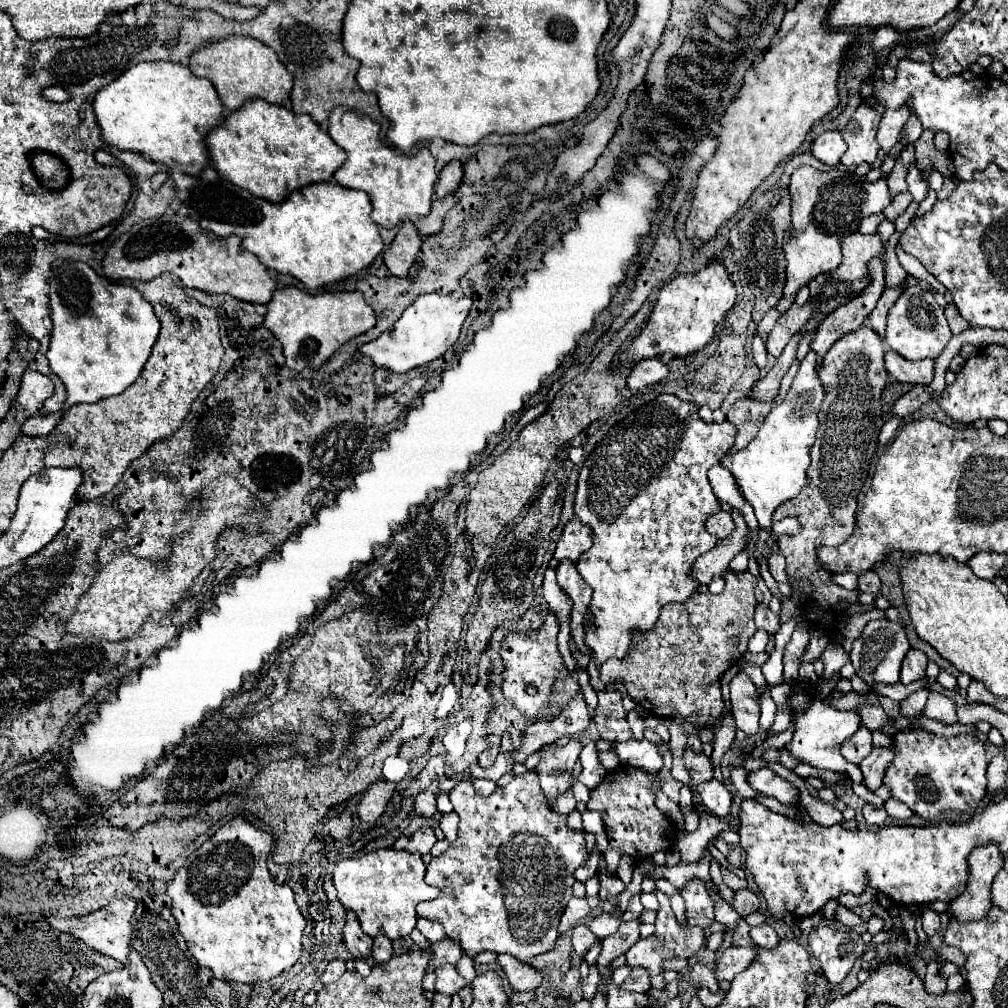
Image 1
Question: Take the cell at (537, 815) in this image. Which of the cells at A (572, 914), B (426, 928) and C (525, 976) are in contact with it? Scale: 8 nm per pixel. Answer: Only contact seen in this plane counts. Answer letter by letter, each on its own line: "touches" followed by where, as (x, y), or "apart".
A: touches (562, 915)
B: touches (437, 921)
C: touches (515, 957)

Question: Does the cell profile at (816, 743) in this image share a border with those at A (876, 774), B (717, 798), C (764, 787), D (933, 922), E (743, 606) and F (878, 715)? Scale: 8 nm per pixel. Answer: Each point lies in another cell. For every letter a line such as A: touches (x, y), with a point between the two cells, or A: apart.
A: touches (862, 774)
B: apart
C: apart
D: apart
E: apart
F: touches (859, 717)

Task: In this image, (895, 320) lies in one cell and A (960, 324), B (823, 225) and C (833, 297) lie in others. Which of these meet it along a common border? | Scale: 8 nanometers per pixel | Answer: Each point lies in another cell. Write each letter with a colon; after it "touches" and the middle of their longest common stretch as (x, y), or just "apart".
A: touches (947, 321)
B: apart
C: apart

